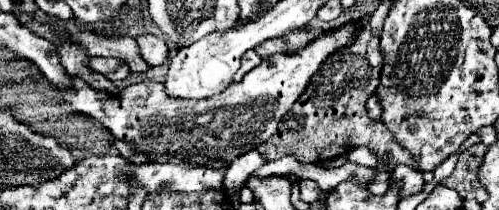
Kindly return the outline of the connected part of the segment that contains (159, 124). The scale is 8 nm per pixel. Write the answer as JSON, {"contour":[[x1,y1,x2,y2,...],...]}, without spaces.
{"contour":[[346,24,310,42,296,54,274,54,264,58,254,70,250,70,238,84,232,82,222,94,204,100,170,98,164,84,142,80,120,88,118,94,96,90,78,76,70,76,70,88,52,86,54,92,72,104,80,114,92,116,102,122,118,140,130,142,138,152,146,154,150,162,234,162,238,156,256,150,266,142,280,122,280,118,298,100,298,94,310,82,310,76,320,64,338,48,350,46,356,38,356,28]]}

